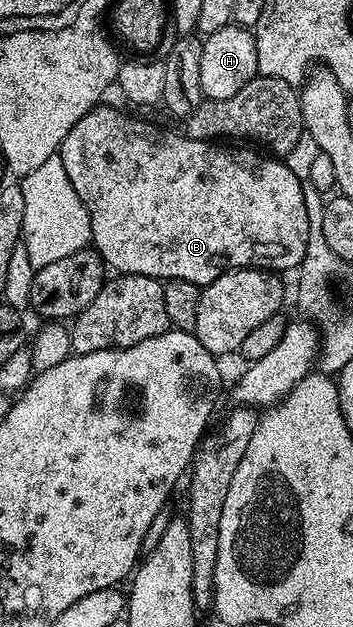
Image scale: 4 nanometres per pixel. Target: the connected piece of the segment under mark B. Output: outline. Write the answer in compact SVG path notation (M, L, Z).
M103 103L90 109L82 119L65 135L63 144L59 146L57 156L65 163L65 173L73 183L73 189L85 203L91 220L91 240L93 247L103 256L104 266L115 268L116 274L132 273L172 281L185 279L200 287L213 283L221 274L231 269L262 269L264 271L280 271L279 269L298 270L302 257L306 253L309 242L309 218L306 214L305 198L301 183L293 175L287 164L271 155L264 155L251 147L224 147L210 141L197 141L194 137L175 133L162 133L155 125L147 121L138 121L135 117L126 117L126 112L111 108Z

